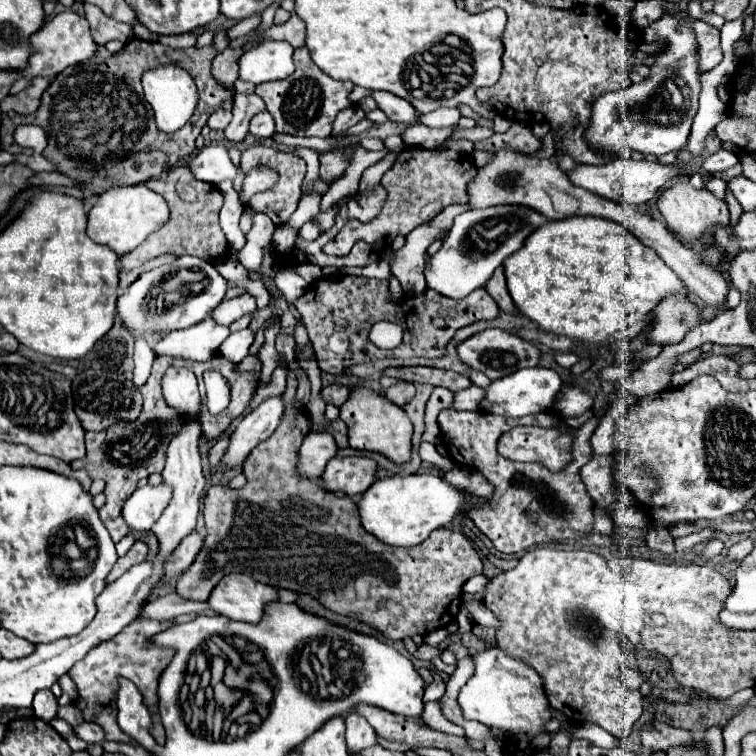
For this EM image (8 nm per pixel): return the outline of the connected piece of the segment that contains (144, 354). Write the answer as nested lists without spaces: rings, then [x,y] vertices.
[[[136,338],[136,348],[134,348],[134,384],[142,386],[148,376],[150,376],[150,368],[154,362],[154,352],[150,348],[150,344],[142,338]]]

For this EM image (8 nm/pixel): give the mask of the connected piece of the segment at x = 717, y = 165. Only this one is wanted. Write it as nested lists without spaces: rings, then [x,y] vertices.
[[[718,150],[718,152],[714,152],[712,156],[708,156],[708,158],[702,162],[702,170],[712,172],[712,174],[718,174],[718,172],[724,172],[724,170],[732,168],[734,164],[738,164],[738,156],[736,156],[734,152]]]

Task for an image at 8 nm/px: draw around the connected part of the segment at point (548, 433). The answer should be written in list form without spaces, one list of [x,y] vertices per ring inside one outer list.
[[[516,426],[502,434],[498,452],[508,460],[540,462],[550,470],[562,470],[570,462],[570,442],[572,436],[556,428]]]

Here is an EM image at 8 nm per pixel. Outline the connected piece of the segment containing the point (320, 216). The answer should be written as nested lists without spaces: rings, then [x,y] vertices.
[[[348,194],[348,196],[344,196],[342,200],[338,200],[332,208],[328,208],[328,210],[320,210],[314,218],[312,218],[312,222],[320,228],[320,232],[328,232],[332,226],[334,226],[334,214],[338,214],[338,206],[342,206],[344,202],[348,202],[350,198],[354,198],[354,194]]]

